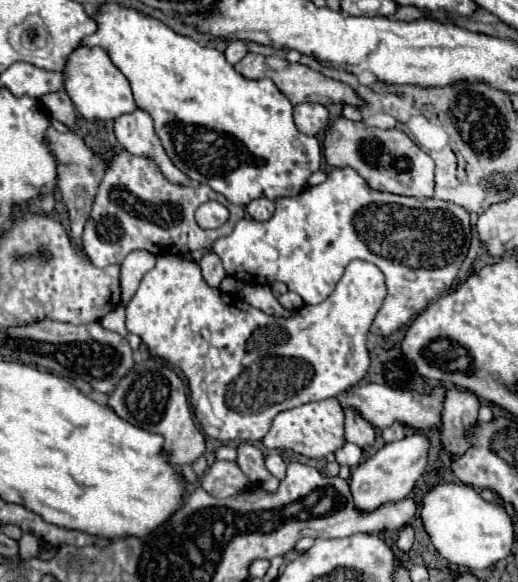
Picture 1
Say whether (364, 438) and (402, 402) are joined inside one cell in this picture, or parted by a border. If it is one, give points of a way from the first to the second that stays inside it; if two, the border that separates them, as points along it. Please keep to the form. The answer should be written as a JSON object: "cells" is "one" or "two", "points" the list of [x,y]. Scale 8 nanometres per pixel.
{"cells":"two","points":[[344,410],[354,409],[365,421],[373,425],[376,430]]}

